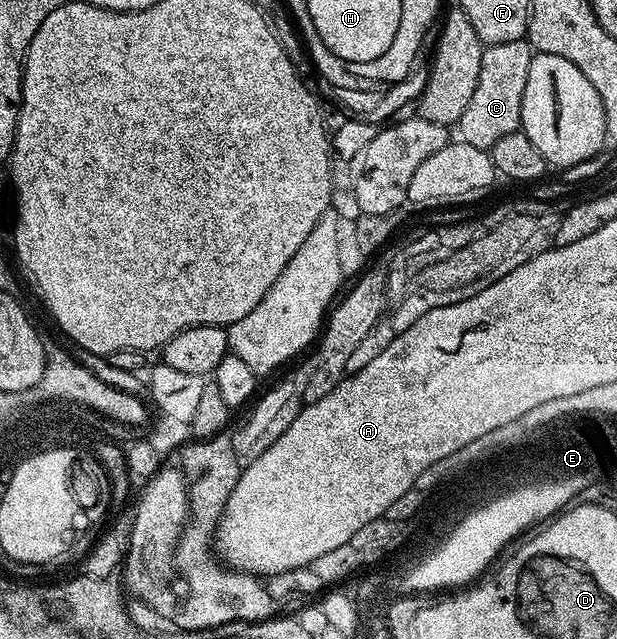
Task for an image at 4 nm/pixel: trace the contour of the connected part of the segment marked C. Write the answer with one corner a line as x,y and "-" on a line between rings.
528,40
511,43
485,45
481,51
479,63
479,83
467,111
463,111
455,129
459,131
460,140
471,147
489,151
499,139
520,130
521,112
523,111
523,87
527,87
527,71
531,71
531,59
535,50

